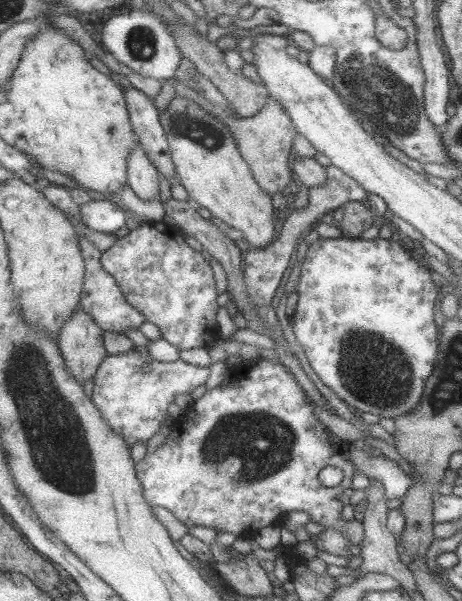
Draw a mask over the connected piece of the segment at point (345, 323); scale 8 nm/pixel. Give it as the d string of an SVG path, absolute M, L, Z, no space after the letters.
M322 238L315 242L308 252L308 256L303 264L302 274L296 305L296 314L294 315L294 332L297 340L304 348L315 374L327 385L337 396L352 408L359 412L371 412L380 417L395 418L399 415L409 413L417 407L421 401L421 395L425 390L425 382L433 373L437 356L439 352L439 328L434 320L435 300L440 292L431 279L431 269L422 262L413 259L401 247L397 241L383 240L375 238L374 240L363 240L349 238Z

